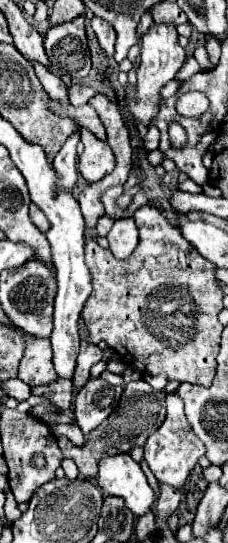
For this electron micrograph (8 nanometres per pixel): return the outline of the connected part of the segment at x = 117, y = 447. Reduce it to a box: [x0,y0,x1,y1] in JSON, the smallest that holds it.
[58,380,166,478]

